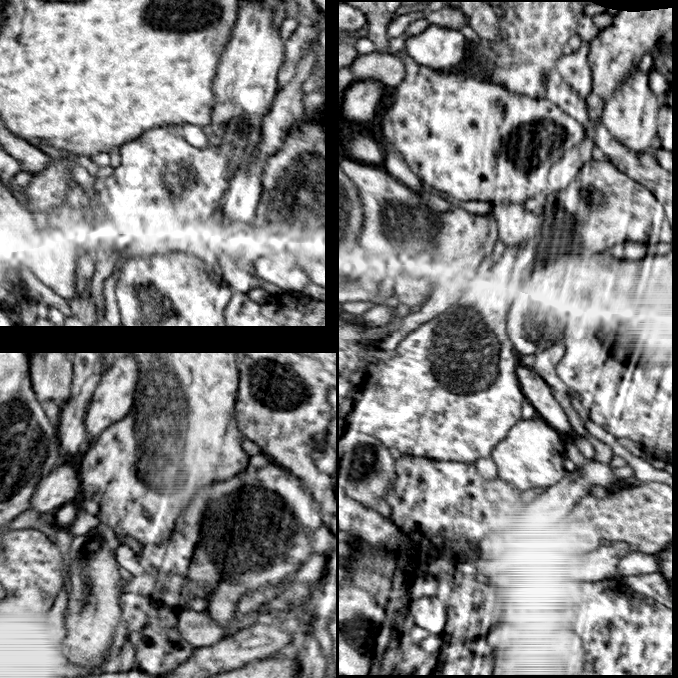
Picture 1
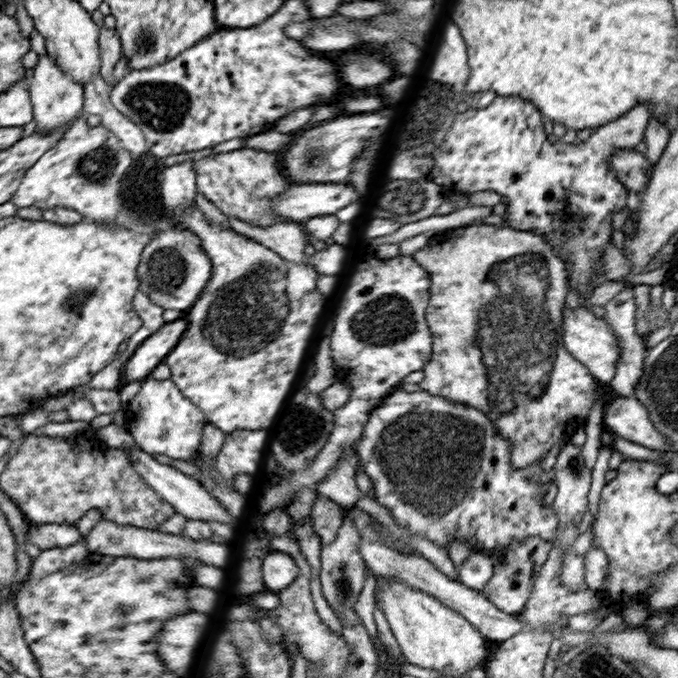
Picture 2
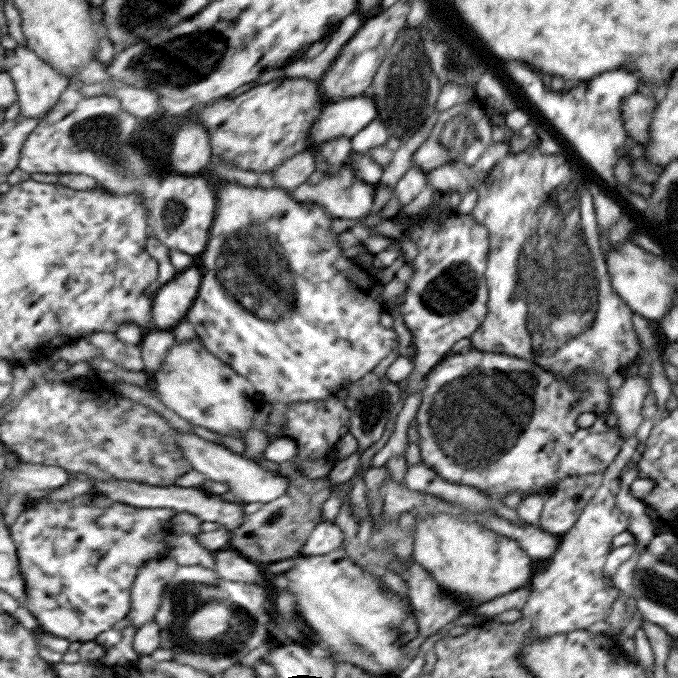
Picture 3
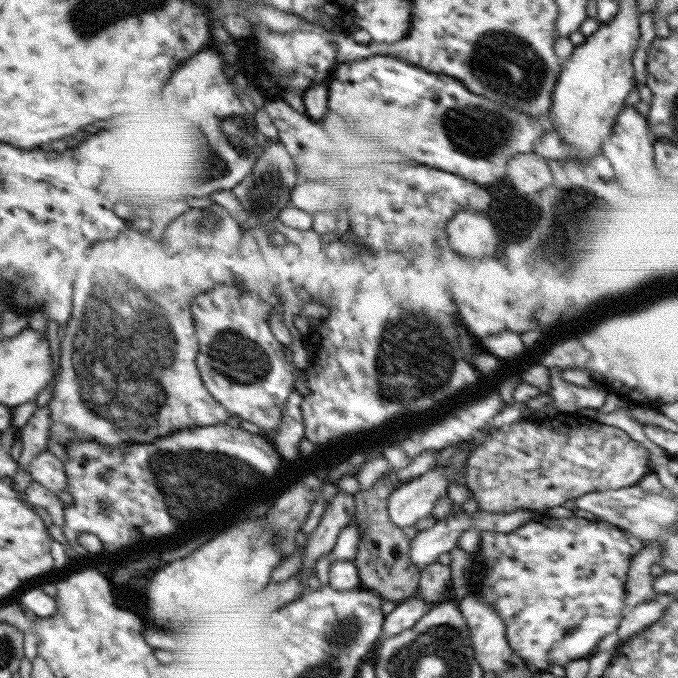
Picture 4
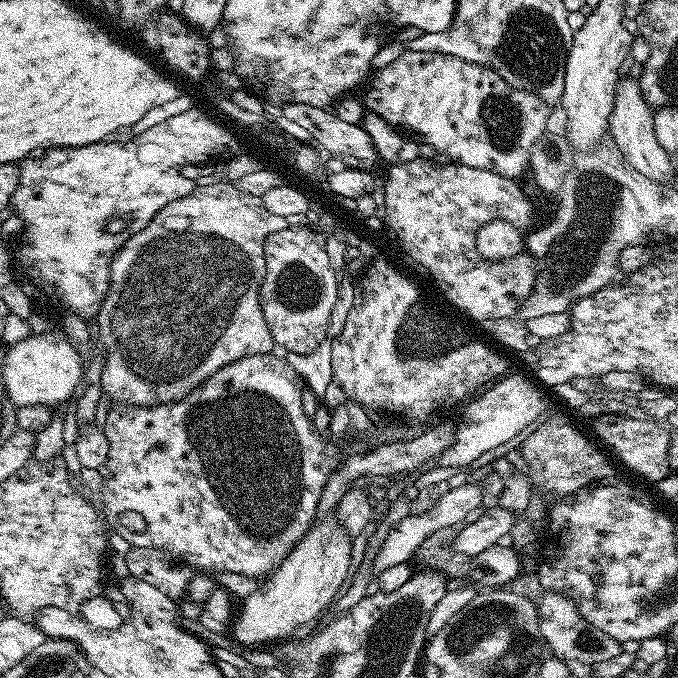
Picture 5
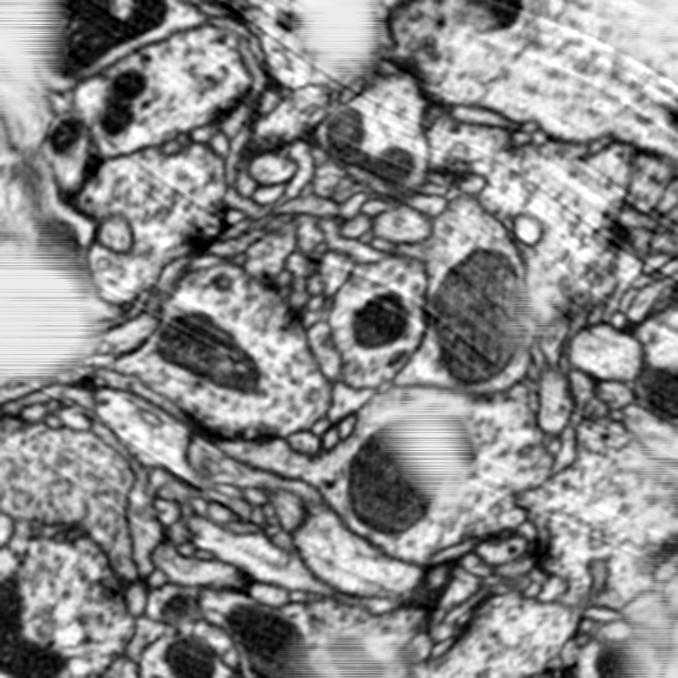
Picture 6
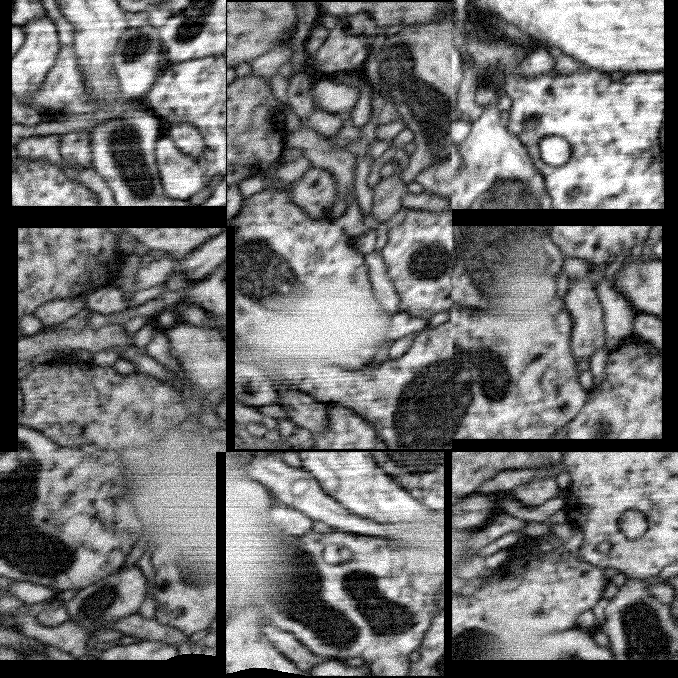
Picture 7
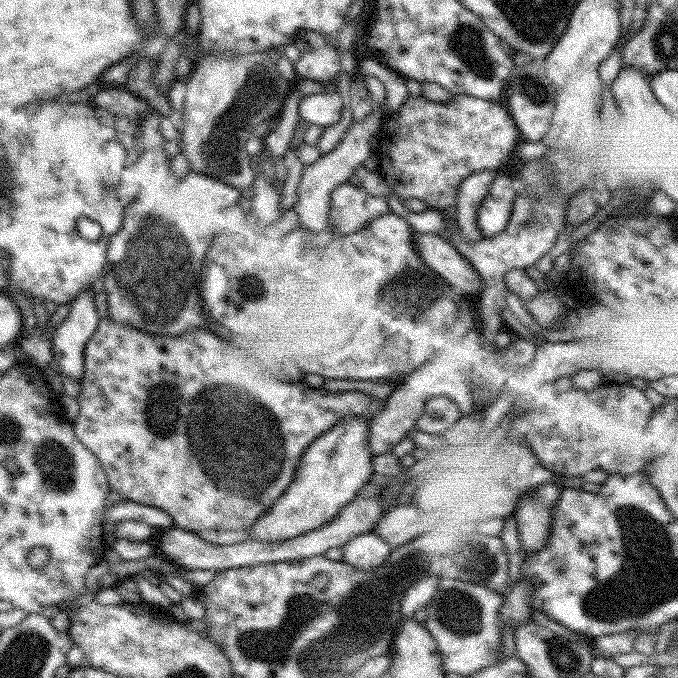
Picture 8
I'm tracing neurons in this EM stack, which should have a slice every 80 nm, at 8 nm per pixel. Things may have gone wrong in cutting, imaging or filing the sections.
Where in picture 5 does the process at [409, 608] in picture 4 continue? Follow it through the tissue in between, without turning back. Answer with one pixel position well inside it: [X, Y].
[452, 602]

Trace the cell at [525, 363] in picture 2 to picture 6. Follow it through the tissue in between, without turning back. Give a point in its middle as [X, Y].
[477, 334]

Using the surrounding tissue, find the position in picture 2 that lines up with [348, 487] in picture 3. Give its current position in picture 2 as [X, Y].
[288, 518]

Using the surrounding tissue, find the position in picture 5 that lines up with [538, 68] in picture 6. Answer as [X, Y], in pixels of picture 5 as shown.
[114, 81]

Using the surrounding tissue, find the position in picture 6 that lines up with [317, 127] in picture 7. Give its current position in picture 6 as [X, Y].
[261, 198]

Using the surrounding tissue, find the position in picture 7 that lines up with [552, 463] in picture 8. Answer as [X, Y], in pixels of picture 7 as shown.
[137, 436]

